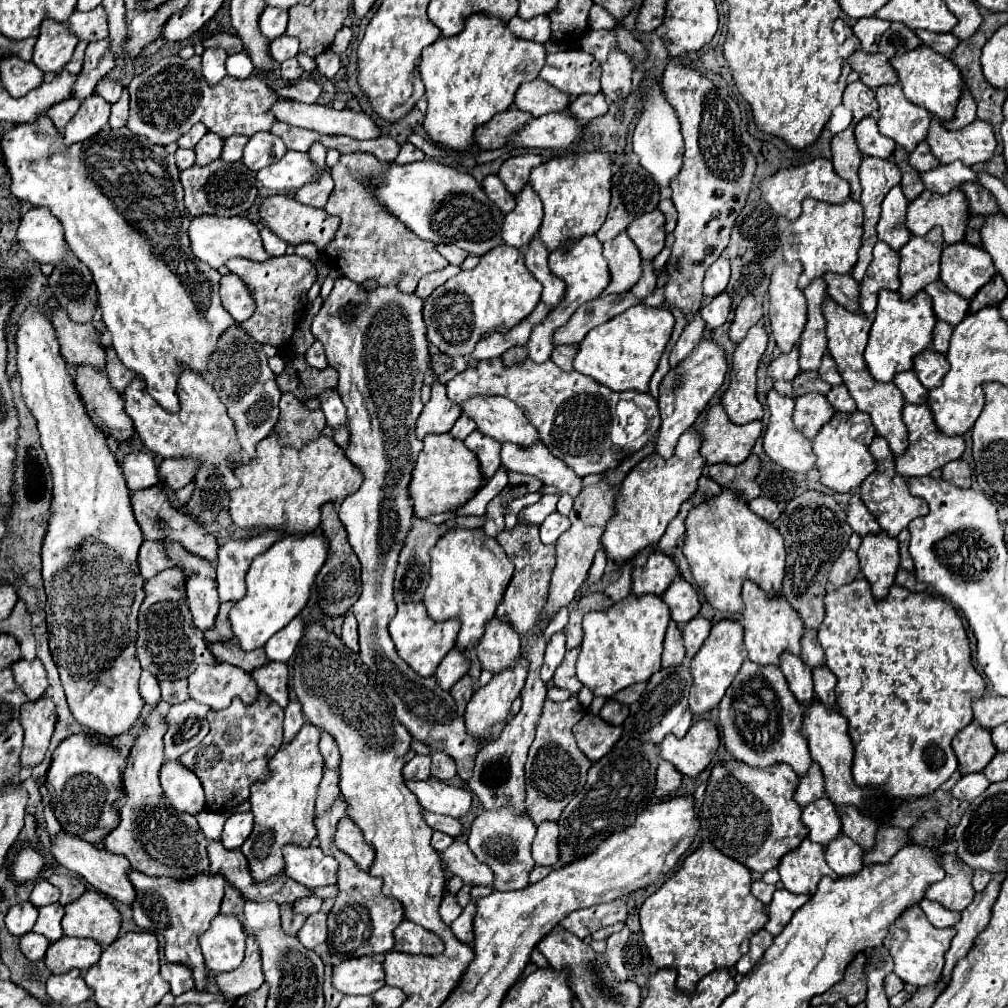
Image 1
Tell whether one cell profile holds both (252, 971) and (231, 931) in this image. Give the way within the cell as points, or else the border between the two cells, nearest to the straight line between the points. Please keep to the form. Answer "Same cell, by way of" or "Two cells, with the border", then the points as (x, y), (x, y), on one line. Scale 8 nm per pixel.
Two cells, with the border (216, 974), (229, 973), (235, 971), (242, 964), (242, 961), (245, 957), (247, 935)

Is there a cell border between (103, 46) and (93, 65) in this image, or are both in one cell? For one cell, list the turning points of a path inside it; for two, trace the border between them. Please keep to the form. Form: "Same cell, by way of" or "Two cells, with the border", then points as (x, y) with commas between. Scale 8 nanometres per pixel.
Same cell, by way of (94, 60)

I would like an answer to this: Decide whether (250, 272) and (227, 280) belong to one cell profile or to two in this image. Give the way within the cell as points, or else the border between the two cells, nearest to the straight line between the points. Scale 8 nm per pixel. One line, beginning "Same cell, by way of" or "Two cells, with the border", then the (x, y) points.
Two cells, with the border (231, 272), (242, 278), (242, 281), (246, 283), (252, 292), (256, 302), (256, 310), (252, 317), (241, 324)

